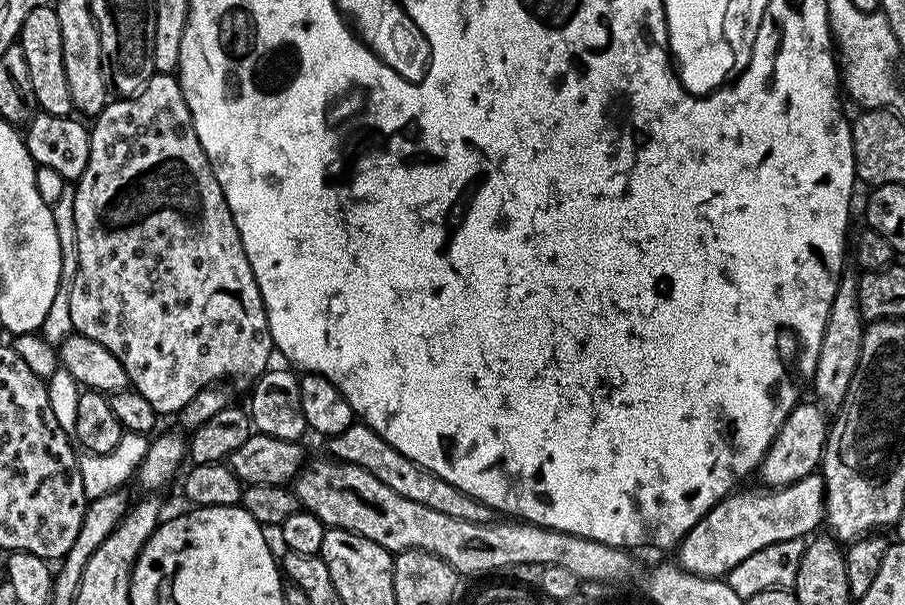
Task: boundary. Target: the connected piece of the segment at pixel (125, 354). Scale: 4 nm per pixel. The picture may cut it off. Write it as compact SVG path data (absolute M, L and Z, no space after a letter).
M154 74L146 82L146 86L141 92L137 92L134 96L113 99L96 115L90 124L90 162L86 162L86 170L80 175L80 179L75 187L74 230L76 231L77 244L77 273L74 274L69 300L70 319L73 323L73 329L81 336L94 338L94 342L102 342L102 346L106 346L106 350L110 350L110 354L114 354L114 358L118 358L118 362L122 362L122 366L128 375L129 385L131 385L135 392L142 394L142 398L146 398L146 402L150 402L150 406L154 406L156 413L164 414L164 412L173 412L173 414L179 414L183 412L186 402L190 402L195 398L202 389L213 387L217 382L224 382L220 380L248 380L247 382L252 382L269 371L270 365L273 363L271 360L272 356L274 357L274 345L272 335L270 334L270 326L268 325L268 311L264 305L264 299L260 293L258 282L254 278L254 270L250 270L250 262L246 258L246 250L242 246L242 238L238 234L238 226L234 226L232 212L228 209L228 203L222 194L222 186L218 186L218 178L212 168L211 162L208 161L206 150L202 150L202 142L198 142L198 134L194 130L192 115L186 106L186 98L180 89L179 79L175 75Z

